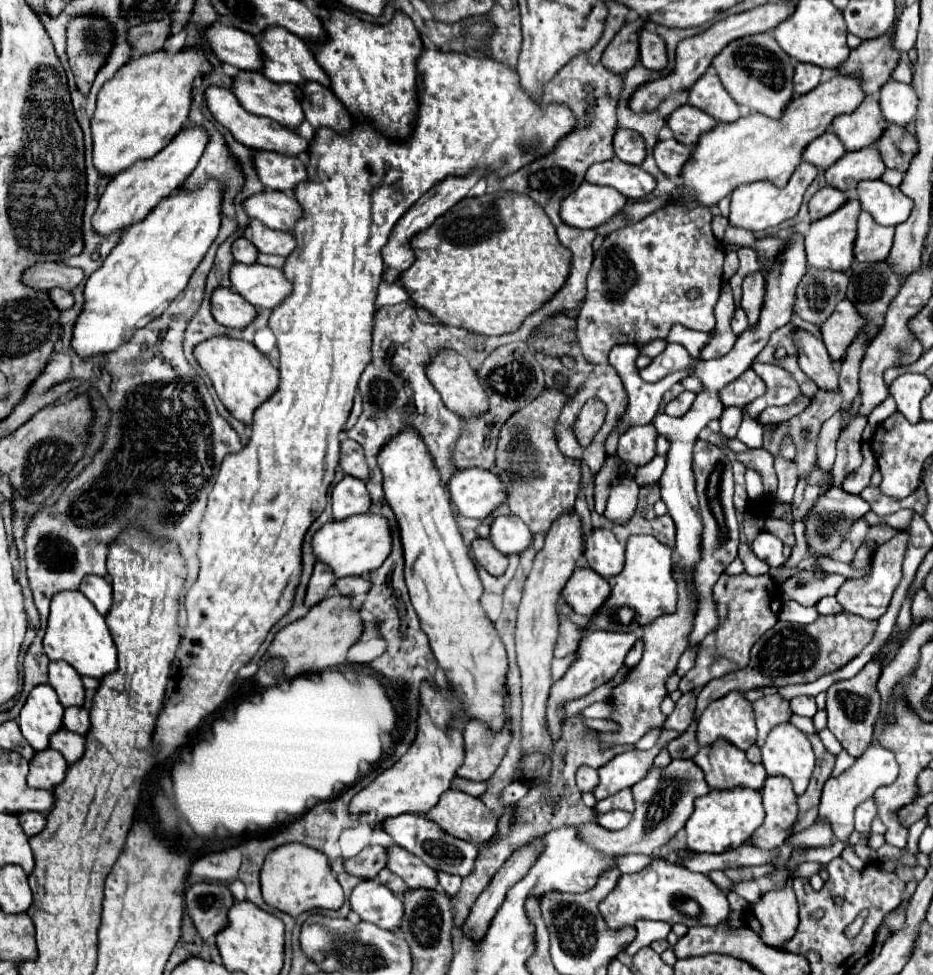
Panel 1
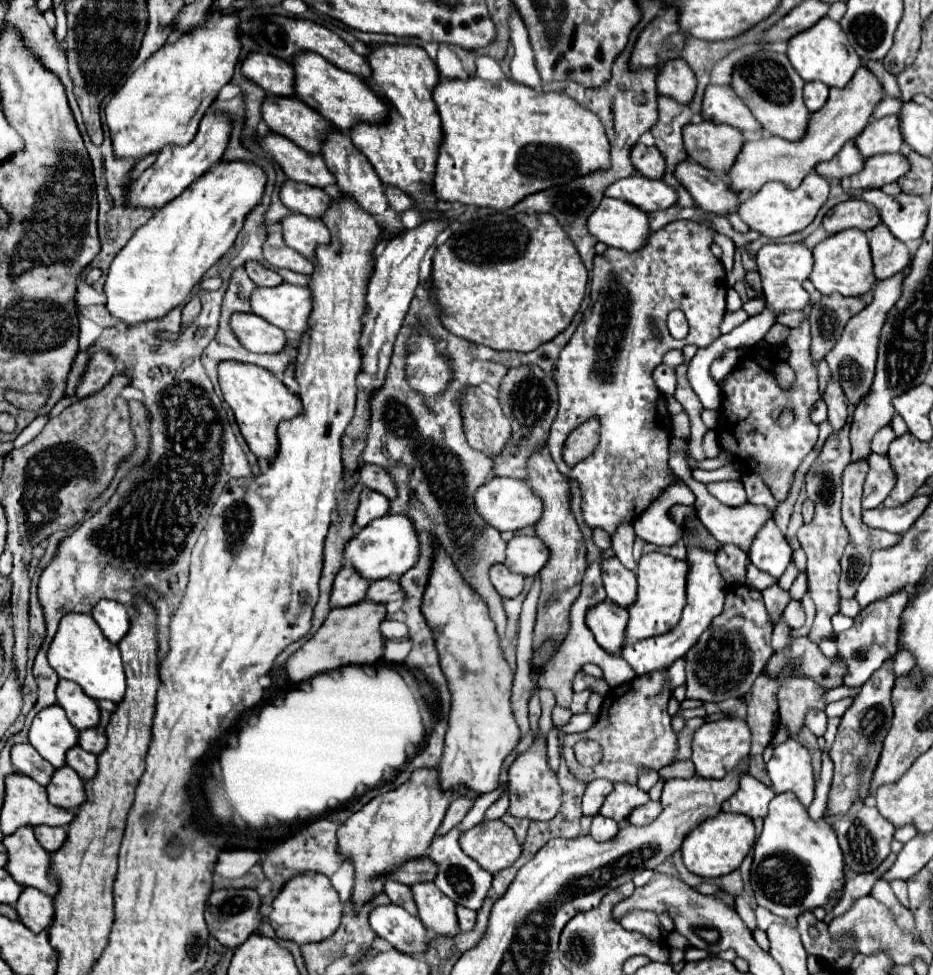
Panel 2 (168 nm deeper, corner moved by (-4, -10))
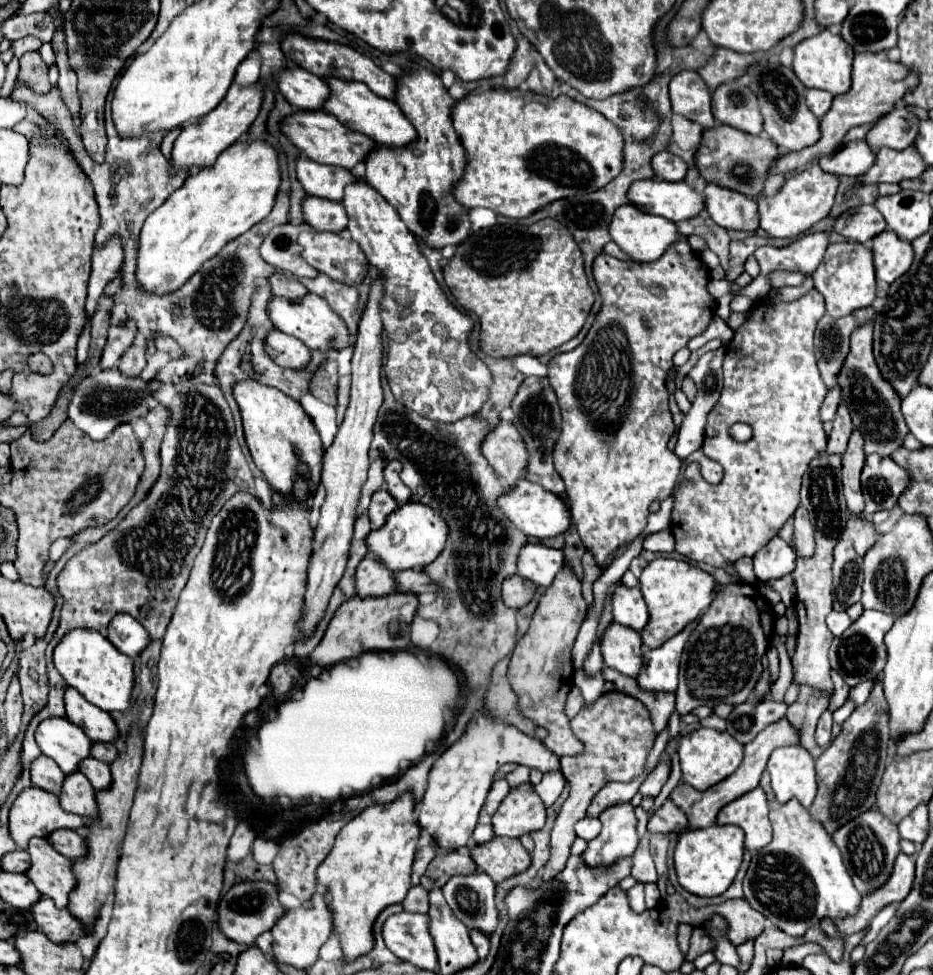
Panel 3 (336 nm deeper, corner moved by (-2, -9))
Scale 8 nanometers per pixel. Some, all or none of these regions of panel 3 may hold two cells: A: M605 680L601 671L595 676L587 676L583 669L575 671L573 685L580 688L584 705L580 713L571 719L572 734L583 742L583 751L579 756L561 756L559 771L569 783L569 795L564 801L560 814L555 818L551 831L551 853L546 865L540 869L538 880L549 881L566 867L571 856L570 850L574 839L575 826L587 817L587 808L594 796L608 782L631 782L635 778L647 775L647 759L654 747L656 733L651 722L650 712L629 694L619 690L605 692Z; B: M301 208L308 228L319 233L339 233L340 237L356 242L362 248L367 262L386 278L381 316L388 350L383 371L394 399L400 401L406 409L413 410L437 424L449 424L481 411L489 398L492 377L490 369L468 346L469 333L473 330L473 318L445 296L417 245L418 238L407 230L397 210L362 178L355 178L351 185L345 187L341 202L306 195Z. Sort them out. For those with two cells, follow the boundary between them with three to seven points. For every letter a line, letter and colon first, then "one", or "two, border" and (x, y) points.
A: two, border (605, 692), (595, 702), (583, 707)
B: two, border (340, 202), (347, 216), (347, 222), (339, 233)

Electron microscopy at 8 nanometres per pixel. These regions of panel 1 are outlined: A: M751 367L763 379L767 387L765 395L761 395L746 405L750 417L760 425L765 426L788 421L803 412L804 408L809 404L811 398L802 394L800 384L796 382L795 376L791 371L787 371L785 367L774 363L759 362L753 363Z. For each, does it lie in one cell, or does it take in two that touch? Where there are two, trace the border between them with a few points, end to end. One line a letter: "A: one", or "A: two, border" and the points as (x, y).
A: two, border (803, 395), (789, 404), (767, 406), (756, 419)

